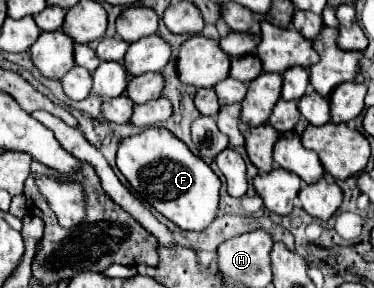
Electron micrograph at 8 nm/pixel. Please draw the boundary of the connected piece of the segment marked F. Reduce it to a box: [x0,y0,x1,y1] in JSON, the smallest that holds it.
[116,127,222,231]

